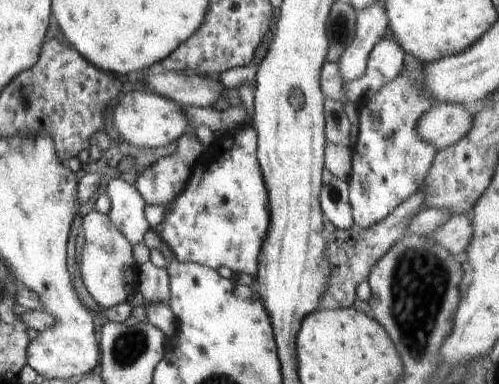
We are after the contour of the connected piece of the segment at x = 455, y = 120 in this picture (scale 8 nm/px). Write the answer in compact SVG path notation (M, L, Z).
M434 102L419 118L417 132L425 142L431 142L437 151L455 145L470 132L474 115L463 105L449 102Z

